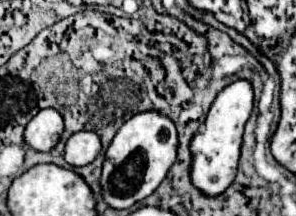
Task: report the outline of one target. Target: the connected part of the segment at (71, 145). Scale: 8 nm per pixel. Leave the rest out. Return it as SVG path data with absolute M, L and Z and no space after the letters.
M76 132L68 138L64 148L64 160L70 166L86 166L100 152L100 138L94 132Z

